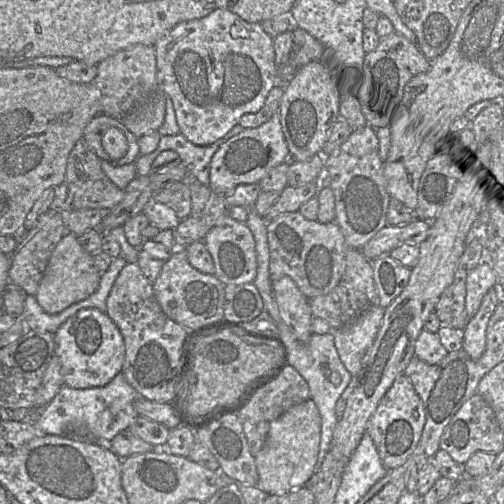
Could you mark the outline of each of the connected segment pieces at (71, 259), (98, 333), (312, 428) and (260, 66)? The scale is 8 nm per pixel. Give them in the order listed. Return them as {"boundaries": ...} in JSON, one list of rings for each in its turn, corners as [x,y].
{"boundaries":[[[[66,228],[66,234],[57,243],[48,261],[45,273],[39,284],[37,293],[34,295],[40,307],[48,314],[58,314],[67,307],[85,300],[91,296],[98,288],[101,273],[96,268],[93,254],[88,253],[79,243],[77,236],[70,233]]],[[[80,309],[69,317],[55,332],[54,343],[65,386],[74,389],[102,387],[122,371],[125,357],[123,336],[109,316],[97,309]]],[[[310,398],[290,407],[272,421],[265,443],[254,456],[259,480],[257,487],[268,495],[285,494],[306,486],[314,474],[321,440],[321,416]]],[[[217,8],[205,17],[177,24],[156,41],[154,48],[157,61],[158,91],[171,99],[180,133],[196,145],[213,144],[223,138],[235,125],[239,124],[242,115],[258,112],[263,107],[269,91],[277,84],[278,68],[275,64],[273,38],[262,29],[260,23],[247,22],[228,9]]]]}

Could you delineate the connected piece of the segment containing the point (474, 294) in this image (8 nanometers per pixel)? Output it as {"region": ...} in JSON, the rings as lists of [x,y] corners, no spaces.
{"region":[[[488,260],[480,262],[467,276],[465,308],[472,318],[480,308],[486,293],[495,287],[498,277]]]}

